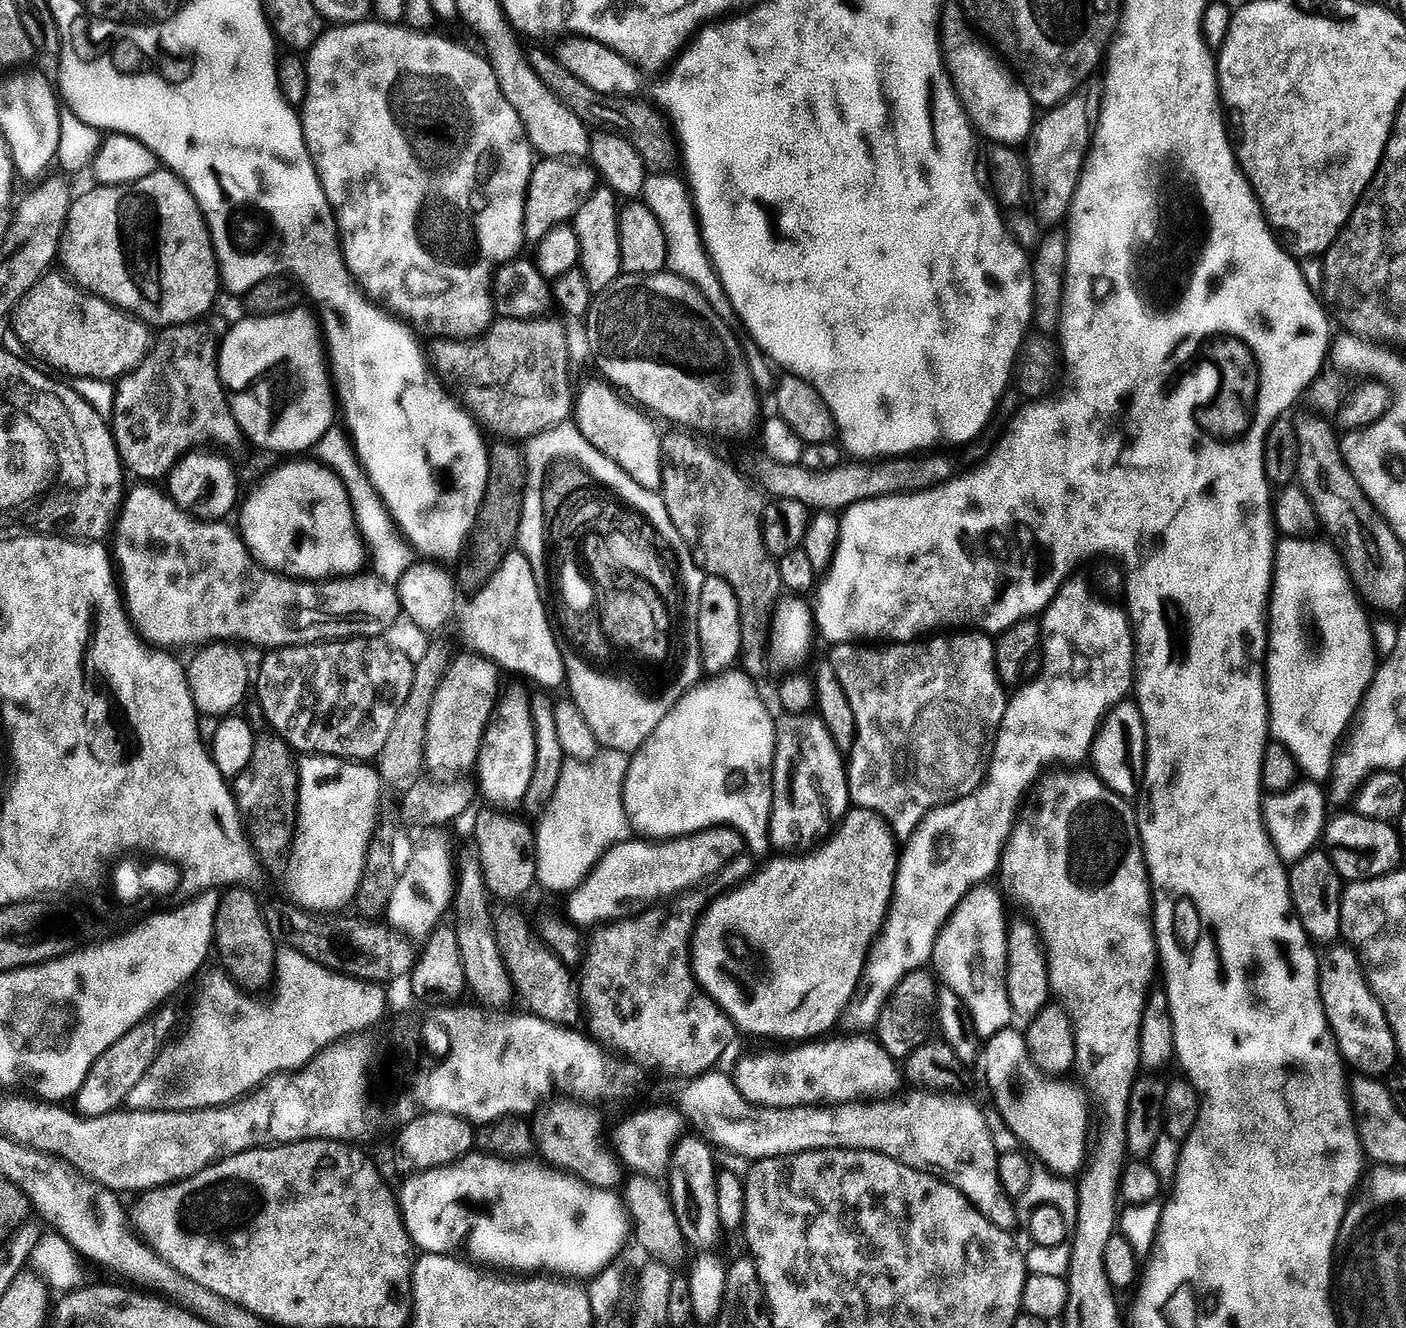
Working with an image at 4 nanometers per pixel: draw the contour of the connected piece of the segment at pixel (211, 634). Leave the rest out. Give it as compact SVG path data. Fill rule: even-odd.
M140 482L135 486L137 488L133 492L131 490L125 495L124 506L121 508L120 515L114 525L114 531L116 531L114 564L118 569L118 580L122 585L122 592L132 592L132 602L126 606L126 611L133 624L140 620L140 625L135 628L136 631L139 632L141 628L144 628L140 635L145 641L149 636L156 636L155 647L157 649L192 648L191 650L199 650L217 642L243 642L245 645L253 644L256 648L264 648L263 650L279 650L297 648L303 644L327 644L334 640L384 638L387 637L390 626L394 626L394 622L402 619L401 593L378 575L368 574L368 576L364 576L365 574L357 574L331 580L314 581L273 572L252 557L252 553L244 544L244 537L233 525L231 528L228 522L209 522L193 516L192 513L180 508L163 487L153 486L148 482ZM156 600L160 600L160 604L164 604L164 608L160 608L160 612L156 612L156 616L152 616L152 604L156 604Z

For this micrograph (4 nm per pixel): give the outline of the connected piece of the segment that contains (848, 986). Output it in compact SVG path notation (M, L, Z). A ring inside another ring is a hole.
M853 807L849 811L848 815L845 816L842 823L831 833L830 838L825 839L823 843L819 845L820 848L817 852L810 852L811 850L805 851L805 856L798 856L802 854L780 854L774 858L769 859L763 867L756 872L754 876L747 882L741 884L739 887L731 889L727 894L724 894L724 897L721 900L713 899L709 903L707 912L704 913L700 918L700 923L696 926L696 935L692 937L692 971L696 974L696 980L699 982L700 987L707 992L709 998L715 1002L715 1004L729 1016L729 1018L736 1023L737 1029L741 1033L749 1032L752 1036L765 1036L768 1040L792 1040L788 1042L808 1042L813 1038L823 1037L825 1034L831 1033L832 1030L830 1025L832 1020L836 1020L836 1012L840 1012L840 1004L844 1004L844 1000L848 1000L848 992L852 992L852 984L856 984L856 972L860 972L860 960L864 960L864 944L867 944L867 940L872 936L872 933L876 932L877 925L880 924L880 912L884 912L884 900L887 900L890 904L891 902L888 899L888 888L896 888L895 878L899 872L899 864L901 853L898 851L897 837L894 835L888 821L883 820L876 812L871 812L865 808Z

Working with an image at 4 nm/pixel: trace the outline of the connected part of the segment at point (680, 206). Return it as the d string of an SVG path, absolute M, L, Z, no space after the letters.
M671 173L656 174L649 177L645 189L647 206L656 215L659 223L667 233L672 249L673 271L684 279L691 279L705 298L716 309L717 314L726 323L735 325L738 317L733 310L728 291L721 282L711 260L708 249L704 245L703 232L700 229L699 217L696 214L695 199L689 185L679 175Z

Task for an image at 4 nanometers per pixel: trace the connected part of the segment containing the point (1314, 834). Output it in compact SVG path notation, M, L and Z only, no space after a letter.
M1300 782L1289 792L1277 792L1269 795L1264 801L1264 825L1268 827L1268 837L1276 847L1278 855L1284 859L1285 865L1293 866L1306 858L1321 843L1325 829L1330 821L1330 803L1325 789L1320 789L1316 782Z

